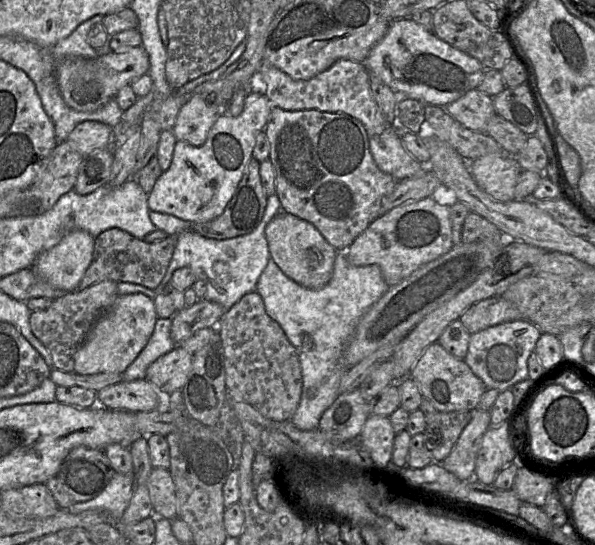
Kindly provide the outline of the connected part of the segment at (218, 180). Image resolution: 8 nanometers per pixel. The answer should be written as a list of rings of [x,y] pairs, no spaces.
[[[251,92],[245,97],[244,109],[239,116],[226,113],[218,116],[202,146],[176,141],[170,167],[162,172],[147,196],[149,210],[173,215],[189,223],[207,222],[220,216],[252,158],[256,135],[264,131],[272,106],[265,94]]]

